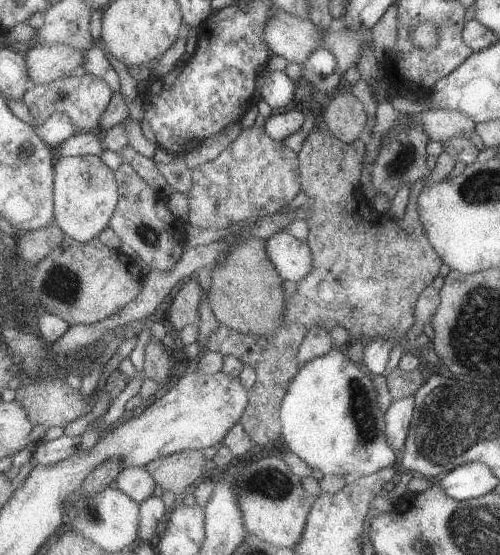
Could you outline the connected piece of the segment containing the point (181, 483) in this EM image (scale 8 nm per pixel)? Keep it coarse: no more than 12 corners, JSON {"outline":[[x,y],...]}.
{"outline":[[202,450],[144,468],[164,492],[184,493],[203,472]]}

